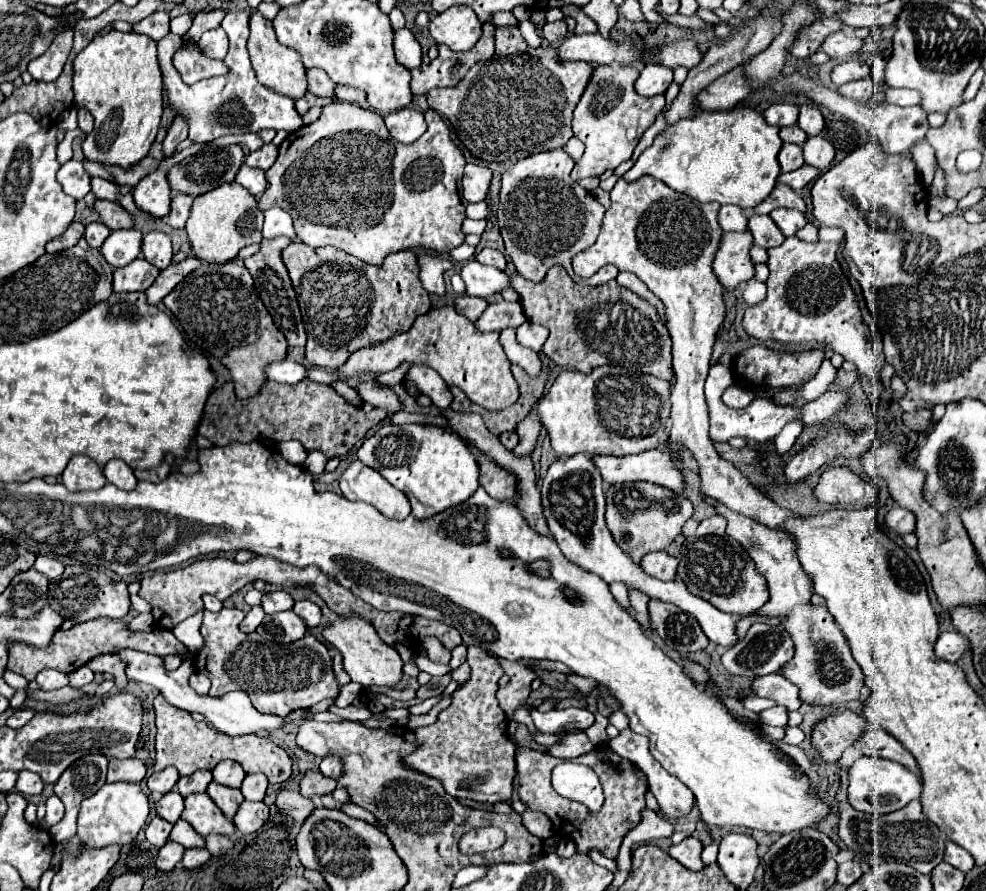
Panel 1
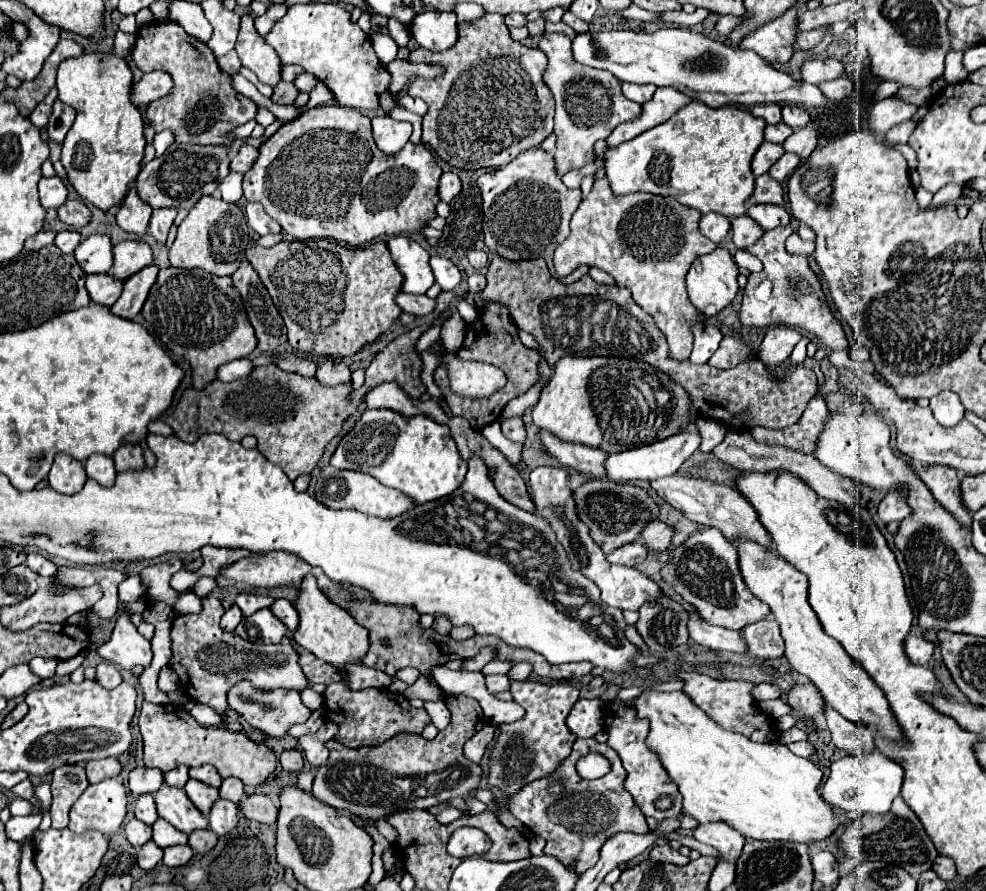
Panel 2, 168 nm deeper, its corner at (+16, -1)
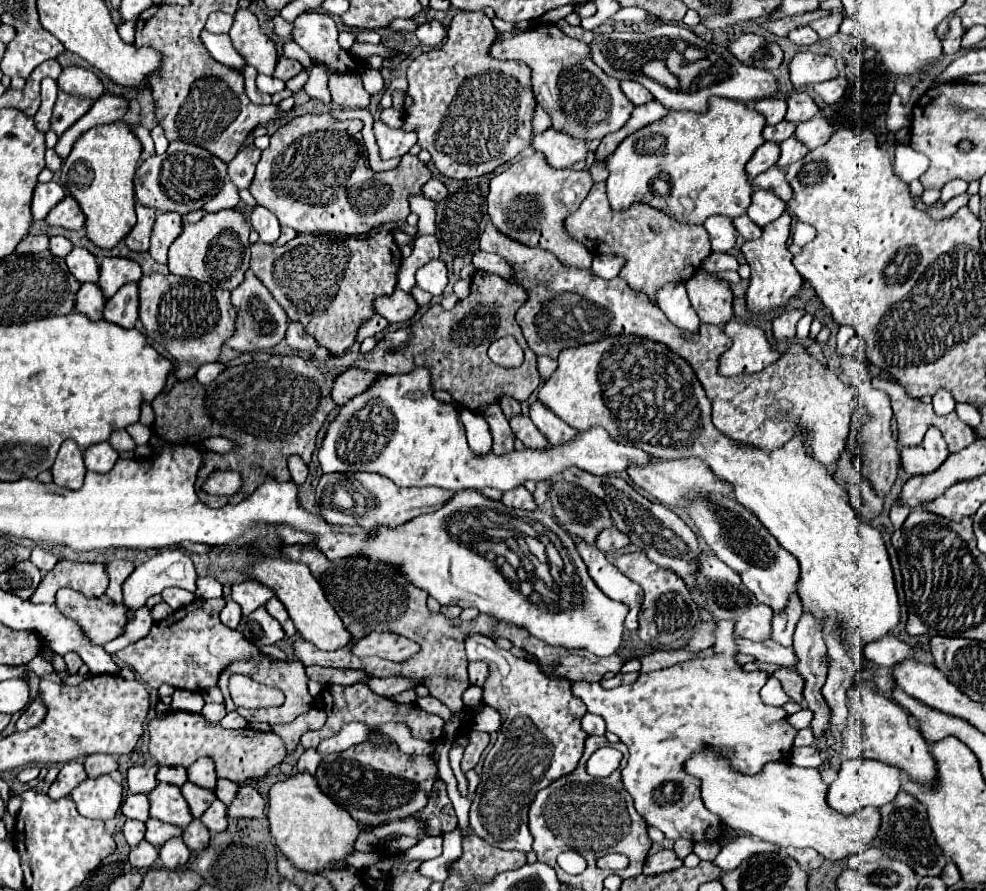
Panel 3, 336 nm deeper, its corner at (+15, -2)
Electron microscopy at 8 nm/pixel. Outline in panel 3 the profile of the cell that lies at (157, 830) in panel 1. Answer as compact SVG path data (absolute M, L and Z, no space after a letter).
M127 820L123 826L123 834L125 834L127 844L135 848L145 838L145 824L141 824L139 820Z

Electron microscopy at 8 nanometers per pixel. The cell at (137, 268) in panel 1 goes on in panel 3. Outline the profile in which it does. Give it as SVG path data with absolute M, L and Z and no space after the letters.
M85 282L85 284L81 284L81 290L77 294L75 308L81 314L87 314L91 320L101 320L103 310L105 310L105 302L107 302L107 298L105 298L103 290L97 284Z

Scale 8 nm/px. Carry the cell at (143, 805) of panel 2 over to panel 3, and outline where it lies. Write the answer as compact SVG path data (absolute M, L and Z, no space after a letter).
M129 794L121 806L121 812L127 818L147 822L149 820L149 798L145 794Z

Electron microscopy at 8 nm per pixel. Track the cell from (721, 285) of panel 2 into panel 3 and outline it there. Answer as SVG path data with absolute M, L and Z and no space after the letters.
M697 270L695 278L685 284L687 296L705 324L723 324L729 322L733 310L731 300L733 294L729 290L729 282L717 278L707 270Z

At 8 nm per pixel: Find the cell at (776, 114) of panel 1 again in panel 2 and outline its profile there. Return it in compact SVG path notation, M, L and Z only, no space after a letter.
M768 103L768 105L756 105L750 107L750 113L756 117L764 117L766 123L780 123L782 121L782 107L776 103Z

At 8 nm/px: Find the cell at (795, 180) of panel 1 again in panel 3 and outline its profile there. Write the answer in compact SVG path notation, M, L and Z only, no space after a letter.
M789 138L789 140L781 142L779 146L781 146L781 156L777 160L777 168L787 168L789 164L801 160L809 152L797 138Z

